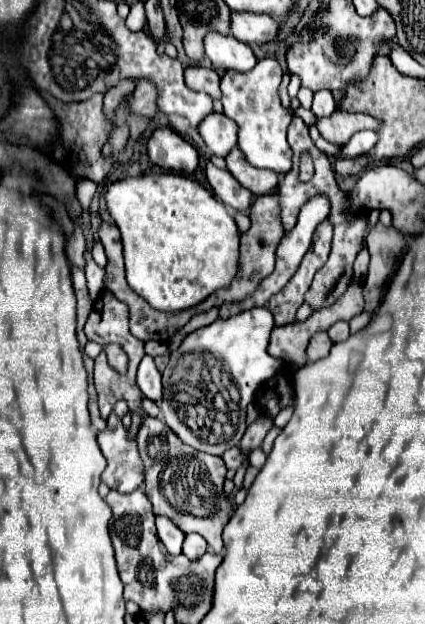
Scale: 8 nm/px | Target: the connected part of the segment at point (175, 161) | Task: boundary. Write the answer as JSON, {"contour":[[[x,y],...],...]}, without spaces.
{"contour":[[[158,128],[148,140],[150,162],[164,170],[190,174],[198,166],[196,148],[170,128]]]}

